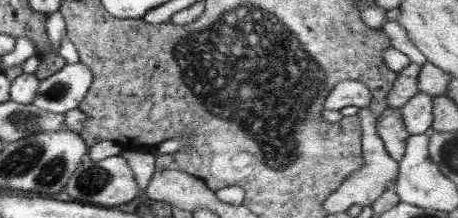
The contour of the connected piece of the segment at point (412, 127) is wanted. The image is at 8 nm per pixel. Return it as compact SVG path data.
M418 91L400 107L405 129L411 134L424 134L433 123L433 97Z

